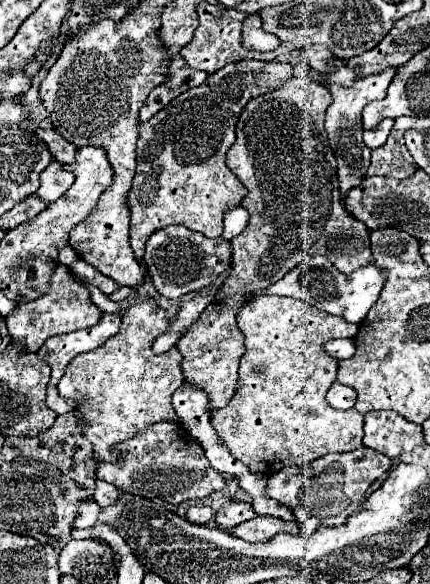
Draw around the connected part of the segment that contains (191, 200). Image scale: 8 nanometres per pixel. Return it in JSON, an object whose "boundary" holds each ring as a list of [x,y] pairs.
{"boundary":[[[241,60],[227,64],[225,68],[213,72],[199,88],[191,88],[171,100],[163,110],[159,110],[151,120],[141,124],[139,140],[137,140],[137,170],[131,184],[131,192],[127,194],[127,208],[131,216],[131,230],[129,230],[129,244],[133,248],[135,258],[139,260],[141,268],[145,270],[143,280],[149,280],[147,264],[143,260],[145,240],[169,224],[183,224],[189,230],[201,232],[209,238],[219,238],[223,232],[223,214],[229,208],[241,206],[241,200],[247,194],[247,188],[235,178],[233,172],[225,166],[225,154],[235,142],[235,124],[239,120],[241,110],[245,104],[259,94],[279,88],[289,80],[293,72],[291,64],[277,64],[277,62],[257,62],[257,60]]]}

